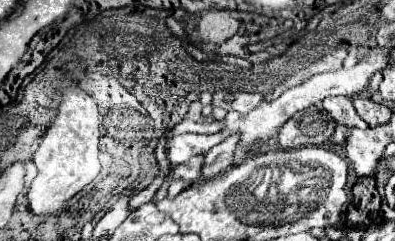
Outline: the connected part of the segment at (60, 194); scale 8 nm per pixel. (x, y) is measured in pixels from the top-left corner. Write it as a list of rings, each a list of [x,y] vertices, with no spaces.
[[[77,85],[63,91],[57,117],[33,153],[33,163],[39,173],[27,191],[27,199],[29,209],[35,215],[55,213],[67,199],[71,199],[99,175],[99,109],[97,101]]]

